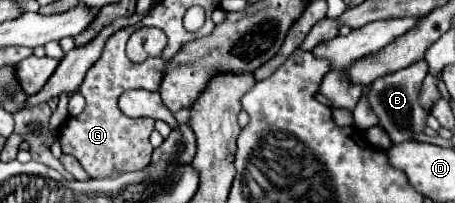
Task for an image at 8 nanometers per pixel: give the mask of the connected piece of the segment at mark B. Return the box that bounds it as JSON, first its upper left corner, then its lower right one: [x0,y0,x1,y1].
[366,60,430,144]

